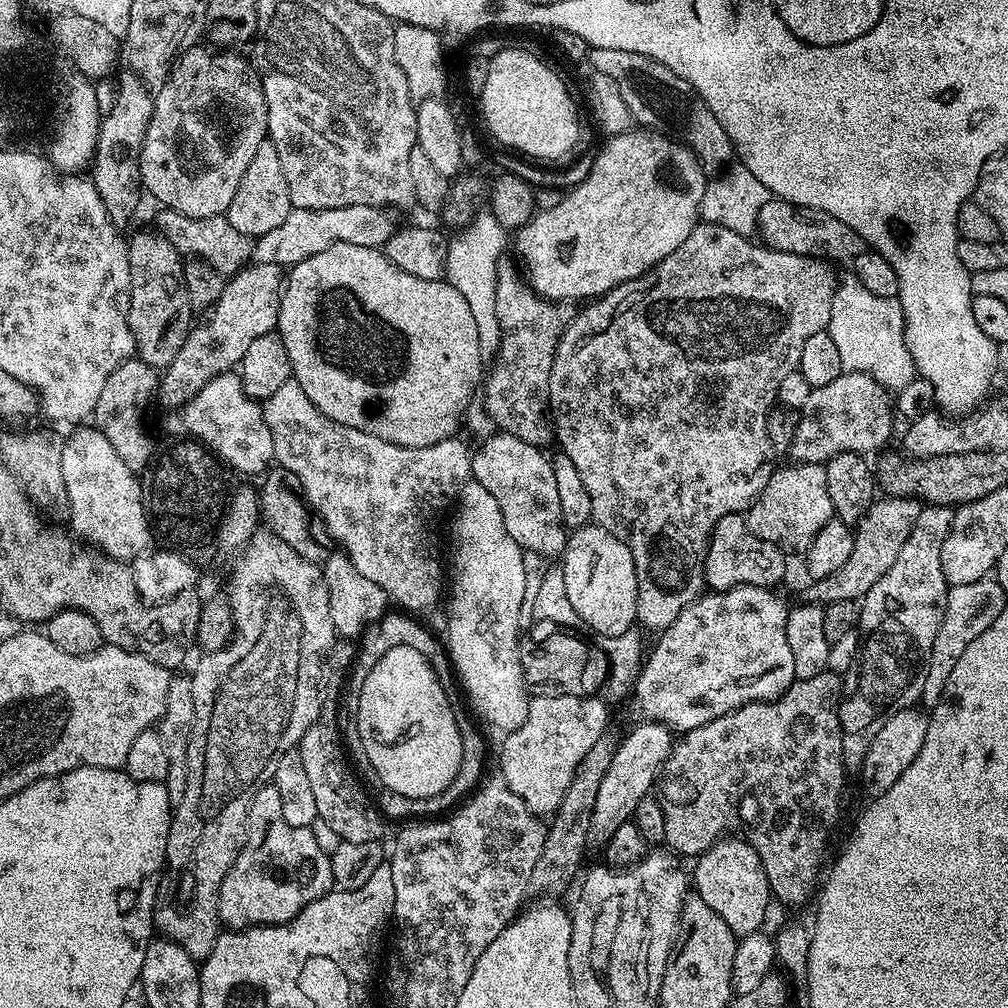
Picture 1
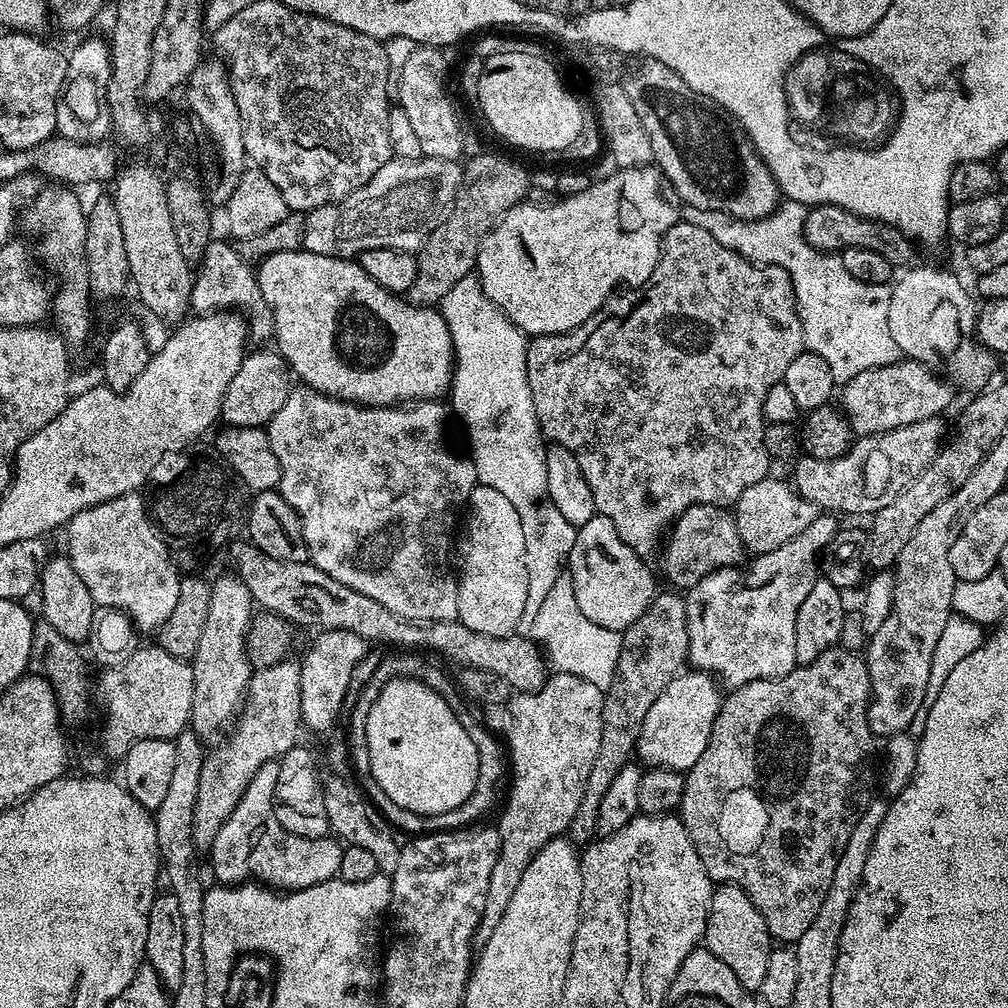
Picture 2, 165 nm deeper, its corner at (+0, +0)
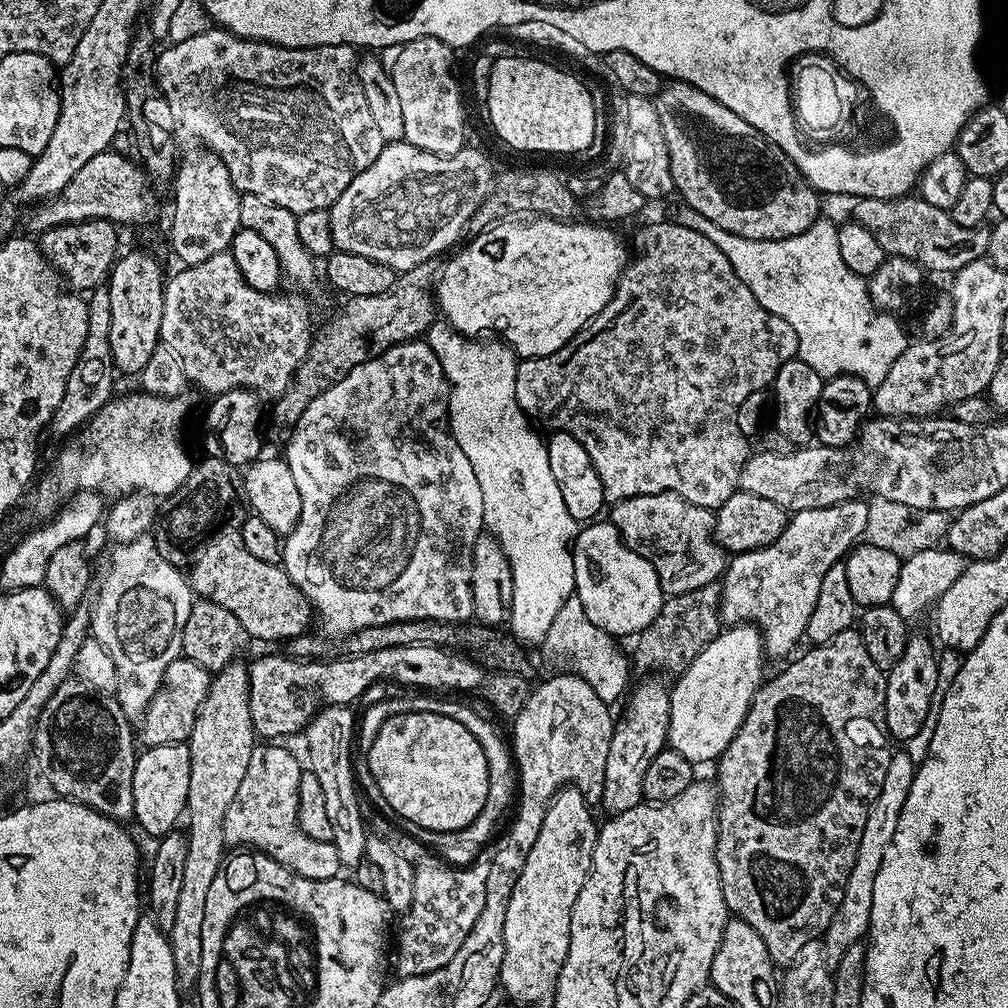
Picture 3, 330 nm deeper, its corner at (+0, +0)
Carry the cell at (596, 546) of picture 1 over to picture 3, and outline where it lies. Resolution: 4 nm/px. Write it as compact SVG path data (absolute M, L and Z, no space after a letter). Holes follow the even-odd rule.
M588 522L572 541L574 595L582 602L586 618L615 638L635 637L658 618L666 599L654 566L630 550L620 531L610 522Z

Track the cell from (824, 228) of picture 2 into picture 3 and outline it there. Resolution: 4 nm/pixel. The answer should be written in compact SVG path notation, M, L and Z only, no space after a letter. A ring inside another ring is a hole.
M918 194L898 198L859 198L852 208L851 219L866 226L870 234L878 238L878 243L888 256L901 256L913 260L921 268L932 272L955 274L962 266L975 260L983 260L988 255L990 231L987 227L971 228L958 226L951 211L930 206Z

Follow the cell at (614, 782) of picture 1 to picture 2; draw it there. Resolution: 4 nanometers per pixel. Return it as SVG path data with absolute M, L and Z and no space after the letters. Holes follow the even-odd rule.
M699 670L681 671L668 683L666 690L658 694L654 706L650 706L650 714L646 714L646 722L642 722L642 734L636 743L635 755L641 756L639 759L645 765L687 773L694 762L702 758L706 742L710 742L721 703L721 689L711 675Z

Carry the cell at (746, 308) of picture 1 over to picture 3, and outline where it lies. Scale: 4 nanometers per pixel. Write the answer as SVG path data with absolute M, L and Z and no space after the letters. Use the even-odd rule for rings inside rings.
M668 220L661 224L648 224L637 234L636 252L640 257L637 260L635 257L625 267L616 283L616 292L606 307L582 331L574 334L574 338L570 338L570 342L566 342L562 350L554 350L554 354L549 356L524 358L517 363L514 394L524 415L537 425L545 424L552 432L570 434L578 438L582 446L586 446L586 454L590 454L590 462L594 462L594 470L598 470L598 478L602 478L605 501L615 502L646 494L676 492L692 504L703 504L704 507L715 510L723 506L726 498L733 496L740 488L742 466L750 455L749 437L744 436L738 426L738 406L746 402L749 394L763 392L775 381L782 365L796 356L798 338L790 322L778 318L778 314L770 314L770 310L766 310L766 306L762 306L762 302L758 302L758 298L750 294L742 278L734 274L734 266L726 262L726 254L722 254L722 250L718 250L718 246L714 246L714 242L706 238L706 234L698 234L698 230L690 230L690 226Z

